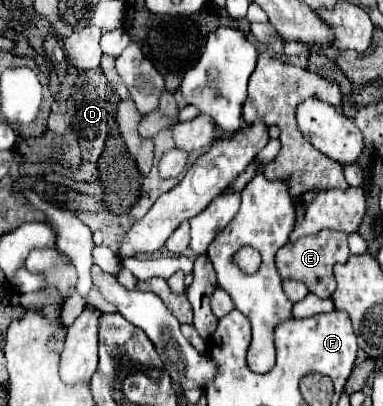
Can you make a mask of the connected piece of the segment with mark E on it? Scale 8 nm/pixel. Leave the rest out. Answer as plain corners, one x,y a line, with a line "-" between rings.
323,230
319,234
309,234
301,236
297,242
285,244
277,252
277,270
281,278
293,278
301,280
307,284
309,292
321,296
321,298
331,298
335,290
335,278
333,278
333,266
337,262
345,262
349,258
349,246
347,246
347,234
337,232
337,230

